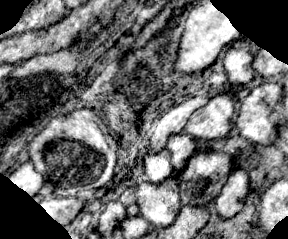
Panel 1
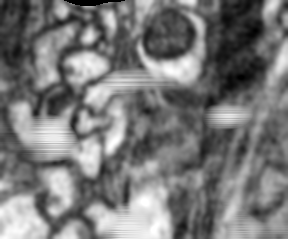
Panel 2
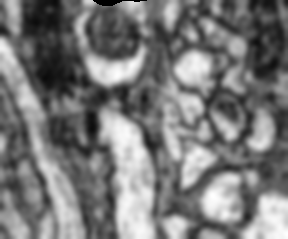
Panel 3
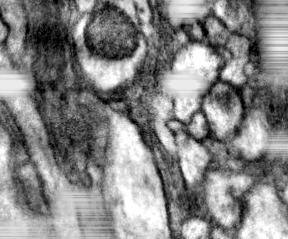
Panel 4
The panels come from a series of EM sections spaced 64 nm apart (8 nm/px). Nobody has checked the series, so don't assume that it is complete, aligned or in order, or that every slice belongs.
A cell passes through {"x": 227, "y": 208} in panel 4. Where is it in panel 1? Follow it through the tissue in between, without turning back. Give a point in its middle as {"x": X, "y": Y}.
{"x": 254, "y": 122}

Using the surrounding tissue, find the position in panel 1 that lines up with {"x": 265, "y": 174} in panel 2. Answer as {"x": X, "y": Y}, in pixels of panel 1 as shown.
{"x": 80, "y": 1}

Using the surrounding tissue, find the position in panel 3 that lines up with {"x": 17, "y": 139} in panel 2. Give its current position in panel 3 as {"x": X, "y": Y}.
{"x": 274, "y": 139}

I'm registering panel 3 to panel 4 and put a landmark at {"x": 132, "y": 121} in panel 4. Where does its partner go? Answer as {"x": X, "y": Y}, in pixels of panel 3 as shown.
{"x": 136, "y": 121}

